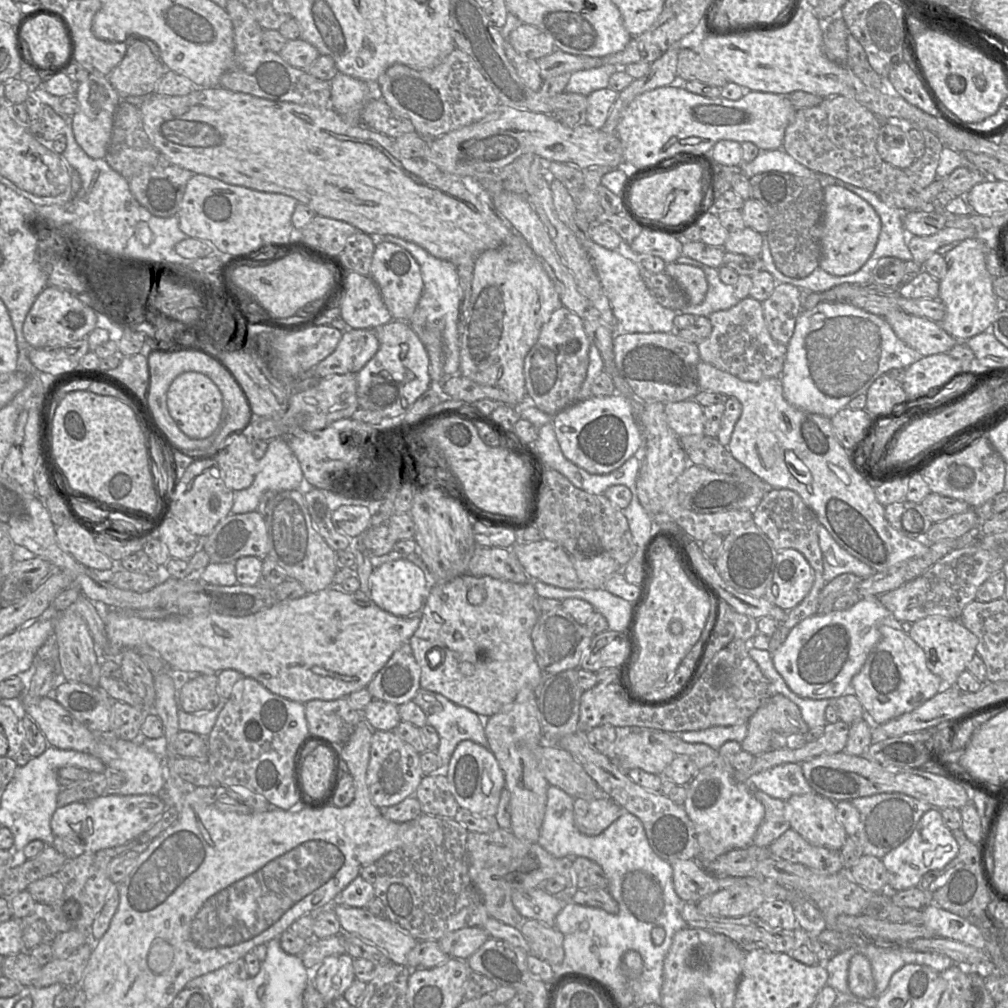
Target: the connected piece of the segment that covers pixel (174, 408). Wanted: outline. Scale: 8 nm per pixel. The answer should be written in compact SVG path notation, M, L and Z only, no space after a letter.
M185 372L179 375L168 389L167 406L178 428L191 439L210 437L223 422L222 394L216 384L202 373Z

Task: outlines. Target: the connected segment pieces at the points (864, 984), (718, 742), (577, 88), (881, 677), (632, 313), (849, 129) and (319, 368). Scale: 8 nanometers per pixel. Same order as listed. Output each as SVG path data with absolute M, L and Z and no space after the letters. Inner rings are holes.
M862 954L852 956L848 966L847 983L853 996L859 1000L874 996L875 982L869 960Z
M747 723L734 726L714 726L698 731L684 731L677 736L688 743L704 743L718 750L727 741L741 743L747 735Z
M604 64L599 67L572 72L565 91L588 96L593 91L607 88L609 78L619 68L614 64Z
M881 625L879 632L880 641L871 650L863 667L851 681L865 713L877 725L918 708L939 692L942 682L942 679L927 667L923 649L907 633L887 625Z
M591 240L587 253L593 263L597 276L603 287L603 290L609 299L613 314L617 319L619 329L626 333L655 333L655 332L673 332L675 331L673 320L679 313L674 310L663 307L644 283L640 274L640 265L637 261L625 257L618 250L609 250L600 246Z
M844 96L826 97L817 106L796 110L793 121L785 130L782 149L795 161L816 173L835 177L877 195L892 191L911 192L911 182L904 170L885 162L877 151L876 141L882 121L855 99Z
M373 329L344 332L333 353L318 363L307 375L326 378L340 374L357 374L377 353L379 340Z

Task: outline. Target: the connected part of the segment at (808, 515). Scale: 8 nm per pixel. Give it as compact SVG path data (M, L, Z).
M770 489L756 508L752 510L756 526L772 541L775 549L781 551L793 548L804 555L814 572L814 582L808 595L792 610L788 611L783 622L789 629L804 619L816 615L820 603L820 593L826 582L823 577L822 552L819 547L818 519L813 511L803 502L801 497L790 489Z

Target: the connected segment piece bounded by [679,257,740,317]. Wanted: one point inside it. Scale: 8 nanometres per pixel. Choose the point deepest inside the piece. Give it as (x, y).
(719, 296)

